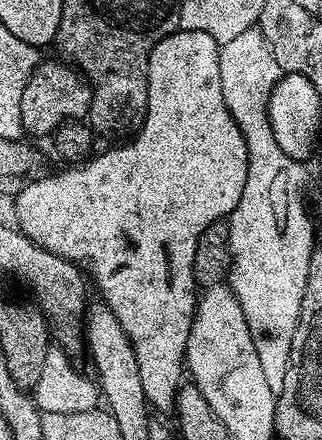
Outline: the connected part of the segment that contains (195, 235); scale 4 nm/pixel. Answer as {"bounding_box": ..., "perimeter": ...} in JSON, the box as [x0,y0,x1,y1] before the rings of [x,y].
{"bounding_box":[16,28,248,414],"perimeter":[[[177,28],[176,32],[166,35],[159,43],[150,51],[150,59],[148,60],[148,110],[146,111],[146,119],[142,123],[142,127],[136,132],[135,137],[131,138],[127,143],[120,143],[117,149],[112,149],[109,153],[97,152],[91,159],[83,162],[79,167],[68,167],[65,173],[52,173],[49,177],[40,177],[37,181],[32,181],[29,185],[24,185],[20,189],[20,194],[16,197],[16,221],[21,233],[28,236],[38,247],[42,247],[46,251],[50,251],[59,257],[65,257],[68,261],[75,261],[81,266],[87,267],[92,265],[92,277],[96,280],[96,289],[101,293],[103,304],[110,307],[110,311],[114,311],[114,315],[118,319],[118,323],[122,323],[122,331],[128,336],[128,342],[132,344],[134,355],[138,359],[138,375],[142,375],[142,383],[144,384],[144,397],[148,401],[149,406],[153,410],[156,409],[160,413],[171,414],[176,407],[176,394],[179,393],[182,384],[182,378],[186,373],[186,358],[184,352],[188,346],[188,336],[192,329],[195,319],[198,286],[194,279],[194,255],[198,251],[198,239],[206,232],[213,228],[217,223],[223,222],[234,211],[234,207],[242,199],[242,191],[246,187],[246,175],[248,174],[248,152],[246,151],[246,139],[242,139],[242,131],[238,127],[238,123],[234,123],[234,119],[230,115],[230,111],[226,107],[226,99],[222,99],[222,79],[218,79],[218,59],[220,58],[220,44],[210,35],[206,35],[206,31],[190,31],[189,29]]]}

